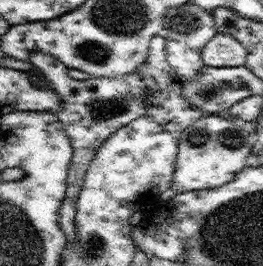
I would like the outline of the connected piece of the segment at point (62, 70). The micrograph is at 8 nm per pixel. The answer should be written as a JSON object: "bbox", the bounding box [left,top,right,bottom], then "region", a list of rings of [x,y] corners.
{"bbox":[30,28,202,244],"region":[[[164,28],[150,40],[146,62],[133,72],[117,78],[90,78],[88,80],[74,80],[67,76],[67,66],[54,55],[42,51],[30,53],[30,63],[44,73],[48,82],[60,99],[62,110],[58,112],[59,121],[70,137],[73,148],[73,158],[68,170],[67,189],[59,214],[59,224],[68,239],[67,244],[74,244],[76,239],[76,201],[78,193],[84,184],[84,178],[90,161],[97,150],[106,142],[118,128],[130,124],[136,118],[150,116],[166,132],[179,134],[190,126],[196,119],[202,117],[200,107],[196,107],[182,95],[178,87],[181,85],[174,70],[169,69],[166,58],[166,30]]]}

